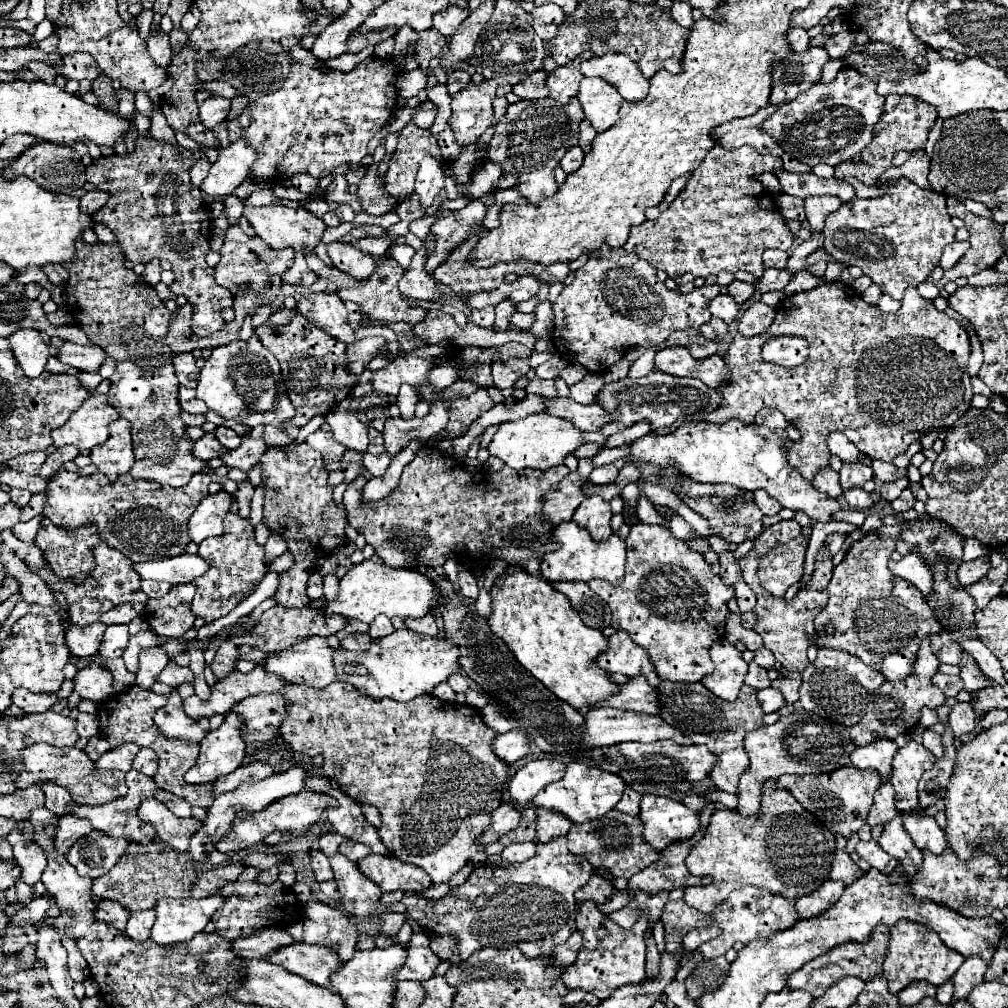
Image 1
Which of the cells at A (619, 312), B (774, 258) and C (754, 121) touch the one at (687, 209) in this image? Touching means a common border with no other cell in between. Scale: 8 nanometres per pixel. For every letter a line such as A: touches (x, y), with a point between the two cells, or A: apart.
A: touches (640, 257)
B: touches (771, 248)
C: touches (747, 145)

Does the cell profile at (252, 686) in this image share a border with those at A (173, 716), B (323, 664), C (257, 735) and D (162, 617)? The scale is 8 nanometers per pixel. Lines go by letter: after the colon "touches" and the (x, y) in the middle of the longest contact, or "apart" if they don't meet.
A: touches (186, 713)
B: touches (274, 673)
C: touches (253, 696)
D: apart

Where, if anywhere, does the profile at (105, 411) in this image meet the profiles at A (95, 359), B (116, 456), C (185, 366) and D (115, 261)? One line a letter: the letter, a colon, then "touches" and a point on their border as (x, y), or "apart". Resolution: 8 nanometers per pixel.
A: apart
B: touches (109, 434)
C: apart
D: touches (112, 406)

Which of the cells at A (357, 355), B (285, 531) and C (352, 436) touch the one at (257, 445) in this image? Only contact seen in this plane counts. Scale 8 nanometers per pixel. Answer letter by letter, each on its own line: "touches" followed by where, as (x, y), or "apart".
A: apart
B: touches (261, 456)
C: apart

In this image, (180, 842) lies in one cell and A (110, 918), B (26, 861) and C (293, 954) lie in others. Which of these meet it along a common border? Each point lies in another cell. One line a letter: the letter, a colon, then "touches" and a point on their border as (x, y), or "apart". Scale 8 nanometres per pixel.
A: apart
B: apart
C: apart

